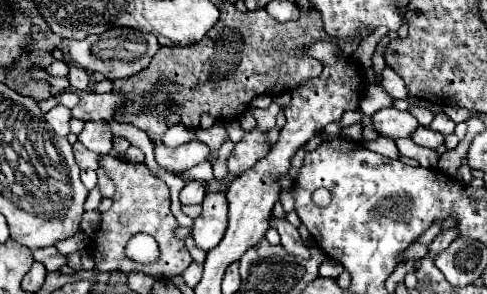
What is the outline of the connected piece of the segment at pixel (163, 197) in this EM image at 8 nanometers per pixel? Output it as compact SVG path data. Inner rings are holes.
M103 155L99 161L101 167L105 167L107 175L115 181L115 197L113 197L113 207L103 213L101 219L101 229L93 237L93 249L91 255L95 259L95 269L97 271L143 271L147 275L181 275L189 263L193 261L185 243L175 237L175 229L179 227L177 219L169 211L169 187L155 177L145 163L129 163L121 161L109 155ZM137 233L147 233L159 243L159 261L151 265L141 265L135 263L125 255L125 245L127 241L137 235Z

